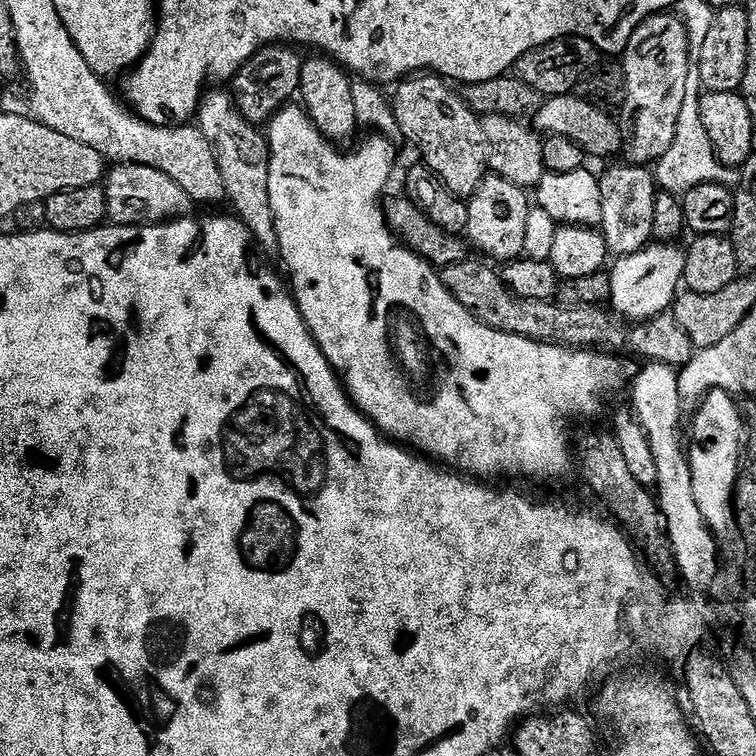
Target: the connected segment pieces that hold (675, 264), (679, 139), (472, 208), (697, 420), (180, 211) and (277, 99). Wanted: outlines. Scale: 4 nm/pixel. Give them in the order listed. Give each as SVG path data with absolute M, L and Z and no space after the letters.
M653 242L634 254L619 257L615 261L616 265L611 265L610 308L617 317L628 322L643 322L655 316L663 316L673 307L678 285L684 279L685 249L676 247L680 246L672 242Z
M694 62L686 78L686 102L682 102L682 114L678 114L678 130L674 134L674 142L654 168L657 185L663 191L683 194L699 184L729 183L729 169L725 168L716 157L716 151L710 142L710 134L706 134L706 126L702 126L701 95L700 66Z
M489 174L485 176L473 196L467 197L467 202L468 231L466 236L471 247L475 251L477 248L481 252L477 252L481 257L492 262L521 259L526 246L526 214L530 207L529 193L523 188L514 186L514 182L506 182L506 178Z
M713 390L699 401L692 420L692 440L687 445L688 465L692 467L694 502L713 533L733 531L732 497L742 463L742 445L746 440L740 404L728 392Z
M117 163L107 169L102 187L106 194L108 220L113 225L138 228L142 224L166 224L187 217L191 213L188 211L194 208L194 201L178 182L174 182L174 178L166 178L162 170L150 166Z
M269 44L267 48L254 53L251 60L240 69L238 75L231 81L230 91L236 101L238 110L257 126L267 125L268 121L285 107L288 100L300 91L300 79L305 62L303 55L299 56L297 49L291 44Z

